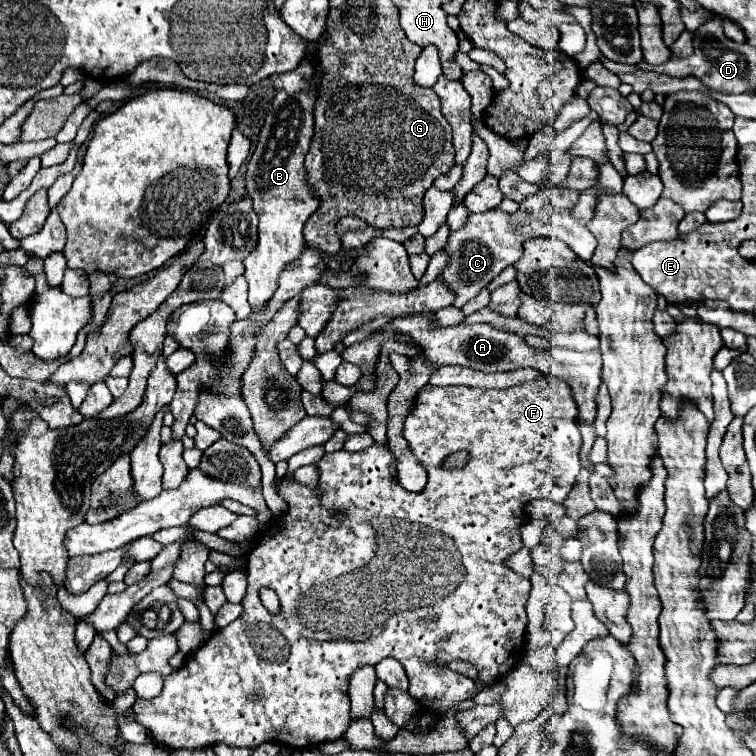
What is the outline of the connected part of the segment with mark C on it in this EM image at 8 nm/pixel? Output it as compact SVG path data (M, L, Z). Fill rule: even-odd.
M546 187L536 195L526 197L520 203L516 213L504 213L492 209L486 213L470 213L468 223L460 231L452 231L448 245L444 247L450 253L450 265L442 271L444 283L456 293L456 307L462 307L466 301L476 297L496 275L500 275L508 265L518 261L522 255L522 243L532 237L554 237L564 241L580 259L590 261L596 249L596 237L588 233L584 221L580 221L572 207L578 201L578 191L562 187Z

